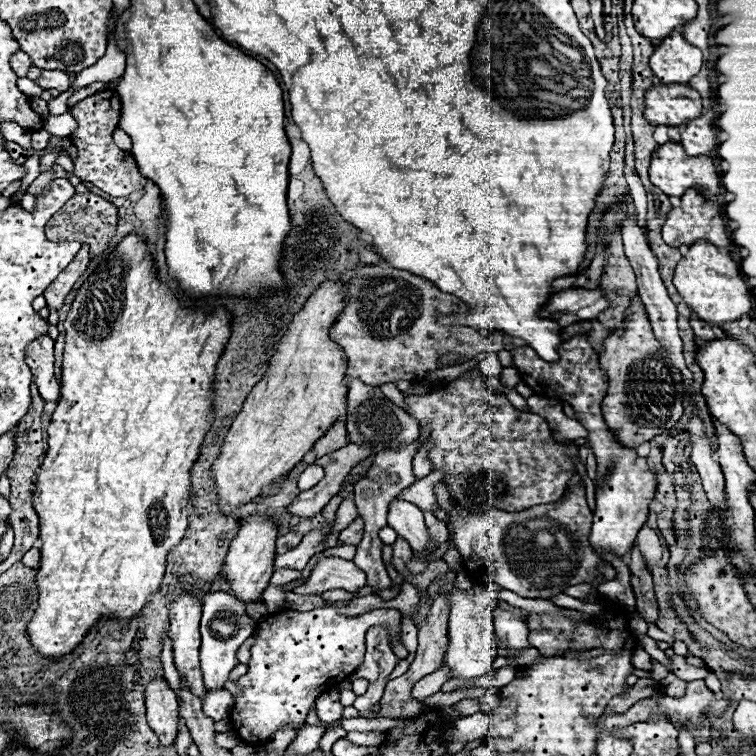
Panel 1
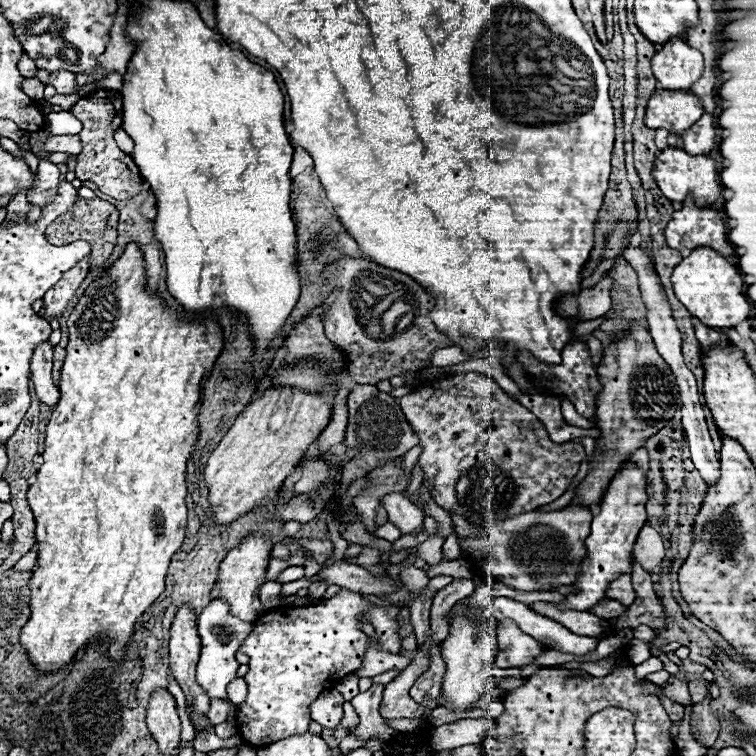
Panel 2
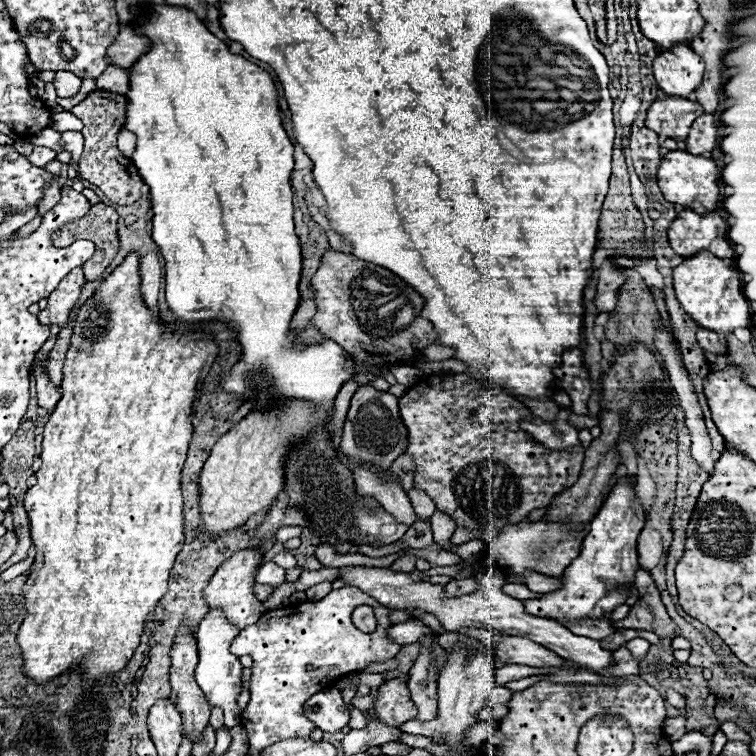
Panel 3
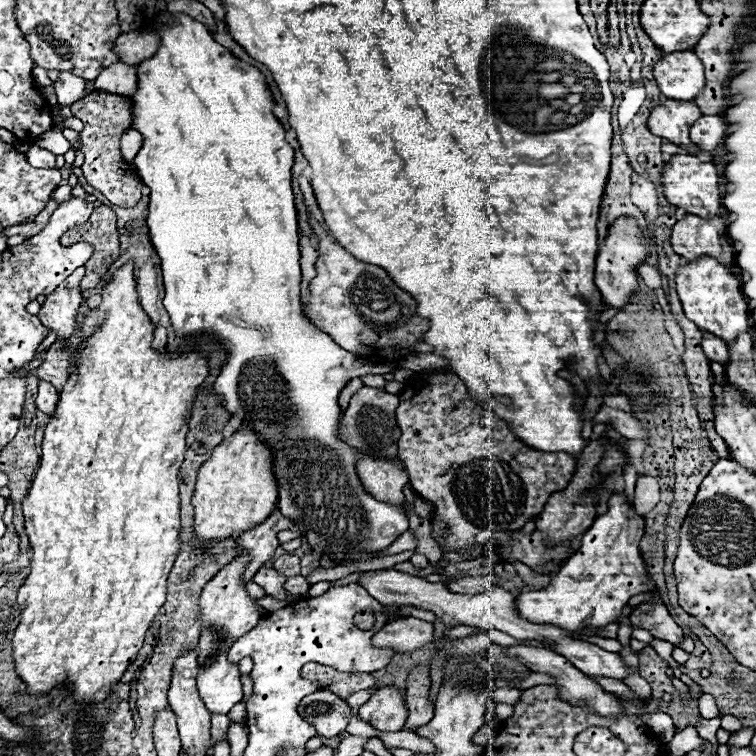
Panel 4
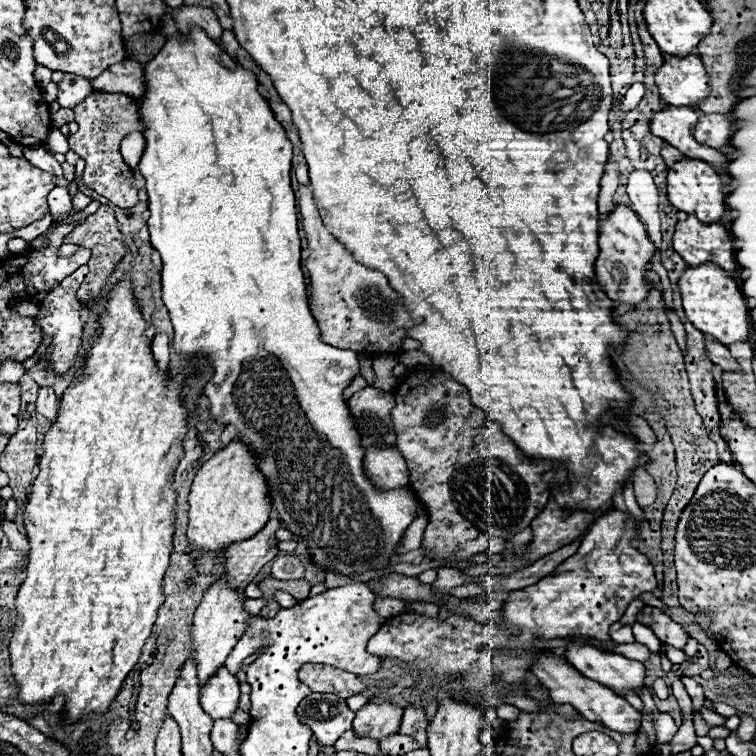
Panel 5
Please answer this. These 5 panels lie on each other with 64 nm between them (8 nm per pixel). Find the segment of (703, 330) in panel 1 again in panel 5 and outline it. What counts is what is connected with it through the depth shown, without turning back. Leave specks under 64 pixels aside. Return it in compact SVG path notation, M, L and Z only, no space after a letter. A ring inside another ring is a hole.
M708 340L708 342L706 342L706 352L708 352L708 358L710 358L714 364L722 366L724 370L738 370L738 364L736 364L736 360L730 356L730 350L728 350L726 346L722 346L720 342Z

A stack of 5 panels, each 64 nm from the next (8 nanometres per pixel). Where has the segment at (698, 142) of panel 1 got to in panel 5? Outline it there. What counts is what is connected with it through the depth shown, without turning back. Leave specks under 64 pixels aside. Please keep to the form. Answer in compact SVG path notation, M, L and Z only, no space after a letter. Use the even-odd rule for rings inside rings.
M704 114L694 128L694 138L698 138L698 142L704 146L722 148L734 134L732 126L734 120L730 118L730 114Z

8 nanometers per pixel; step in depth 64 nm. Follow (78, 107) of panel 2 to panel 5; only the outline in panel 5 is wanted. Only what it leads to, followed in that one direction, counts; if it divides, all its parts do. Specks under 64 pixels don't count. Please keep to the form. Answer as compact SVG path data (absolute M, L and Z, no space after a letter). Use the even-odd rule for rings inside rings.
M92 92L78 106L72 108L76 114L76 122L80 130L68 138L70 150L86 160L84 166L84 184L98 194L106 196L118 208L132 208L138 202L138 190L132 186L134 170L120 158L118 146L120 140L130 132L142 132L142 124L138 118L138 102L126 94L106 94Z

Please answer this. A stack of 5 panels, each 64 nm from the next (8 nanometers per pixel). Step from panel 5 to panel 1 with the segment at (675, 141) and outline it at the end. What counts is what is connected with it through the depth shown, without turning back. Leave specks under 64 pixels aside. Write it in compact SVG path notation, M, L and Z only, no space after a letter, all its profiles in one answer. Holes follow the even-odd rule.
M656 84L644 94L644 118L652 126L682 126L700 114L700 94L686 84Z

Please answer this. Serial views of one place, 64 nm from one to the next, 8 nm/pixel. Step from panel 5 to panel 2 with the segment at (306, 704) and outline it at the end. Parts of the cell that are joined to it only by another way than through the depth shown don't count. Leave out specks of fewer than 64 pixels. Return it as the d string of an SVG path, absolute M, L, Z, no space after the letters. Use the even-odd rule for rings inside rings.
M326 690L320 694L320 698L314 700L310 706L312 720L320 722L324 728L336 728L342 720L342 696L338 690Z

